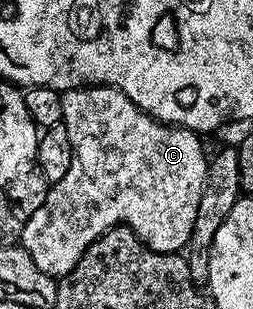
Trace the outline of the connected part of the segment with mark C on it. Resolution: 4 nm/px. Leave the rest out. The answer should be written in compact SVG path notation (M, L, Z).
M108 86L71 88L68 92L61 93L61 101L63 102L61 123L67 126L67 134L71 137L71 146L73 147L71 170L67 170L67 174L63 174L63 178L50 187L47 202L43 202L43 206L39 206L39 210L28 213L27 219L21 225L20 247L25 248L27 254L31 254L31 258L41 270L54 278L66 276L77 265L79 258L83 258L83 254L87 250L87 246L91 246L91 242L98 240L108 228L118 226L130 228L151 250L180 253L188 245L191 238L191 230L195 226L195 213L199 211L199 198L203 198L203 186L207 182L209 161L207 152L201 149L202 137L198 133L192 132L190 128L179 128L171 124L163 124L156 117L149 116L131 96L119 88Z

